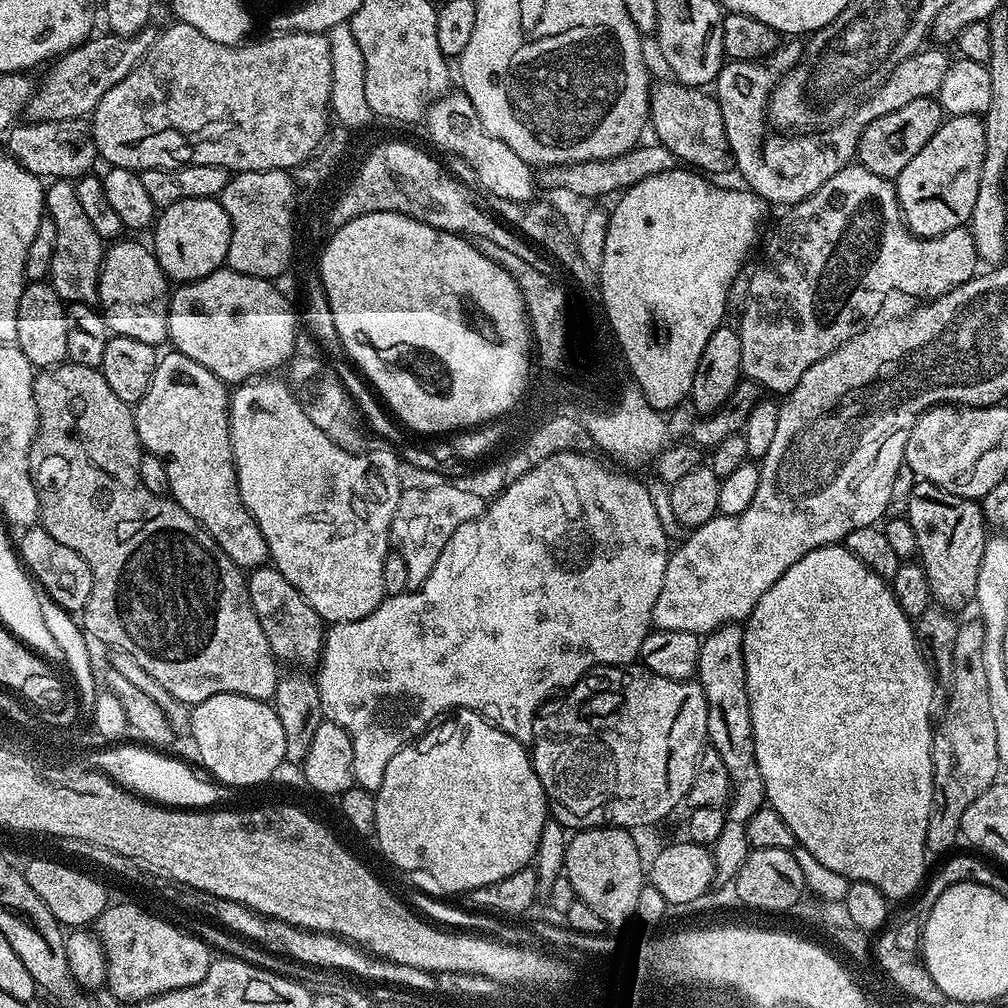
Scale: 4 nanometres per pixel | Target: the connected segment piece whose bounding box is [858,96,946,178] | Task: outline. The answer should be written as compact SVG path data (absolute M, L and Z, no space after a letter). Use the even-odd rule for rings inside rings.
M927 96L926 98L916 98L914 102L906 102L899 110L890 110L890 114L882 114L882 118L874 118L870 126L860 139L858 149L858 162L866 170L885 178L894 178L902 174L902 169L934 138L940 125L944 123L946 113L940 106L939 99Z

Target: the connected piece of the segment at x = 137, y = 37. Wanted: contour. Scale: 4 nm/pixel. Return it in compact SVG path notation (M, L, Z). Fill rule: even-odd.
M149 26L133 36L93 35L64 53L47 69L49 72L44 85L33 91L30 102L23 110L23 119L41 124L87 117L96 109L98 102L102 102L102 94L106 94L110 86L118 86L118 82L122 82L122 78L126 78L126 74L130 74L130 70L134 70L134 66L138 66L138 62L152 49L158 35L157 29L154 29Z

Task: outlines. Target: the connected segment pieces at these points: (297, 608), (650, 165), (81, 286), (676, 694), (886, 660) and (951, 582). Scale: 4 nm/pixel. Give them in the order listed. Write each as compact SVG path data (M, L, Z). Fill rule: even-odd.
M274 566L251 569L247 573L246 583L252 609L262 626L262 634L266 634L266 642L277 661L284 663L285 660L286 663L293 664L291 667L296 670L315 669L320 663L320 654L324 650L324 633L326 631L326 624L321 620L320 613L309 606L307 598L290 582L286 582L284 575Z
M640 144L622 155L615 156L609 160L578 161L576 164L560 164L556 167L545 167L542 174L542 184L545 189L566 187L576 194L584 195L589 198L595 196L608 196L611 192L619 193L644 181L647 177L656 173L669 172L678 166L676 155L661 144L646 146Z
M52 180L44 194L44 206L47 219L52 219L52 228L56 231L47 279L61 300L68 304L92 304L100 294L100 266L104 262L105 241L101 240L98 230L94 230L90 218L86 218L73 181Z
M604 666L595 674L589 674L583 680L572 685L567 689L565 696L568 696L565 700L557 699L555 702L545 704L532 722L532 742L530 745L532 765L544 787L544 797L548 799L548 811L553 821L559 823L560 827L565 830L583 830L605 826L637 830L636 828L642 827L643 824L656 824L659 820L666 819L679 804L685 803L690 790L690 782L694 780L696 763L702 750L708 744L706 694L699 682L695 679L671 680L670 678L662 678L643 666Z
M827 544L825 548L798 558L798 562L794 562L794 566L790 566L790 570L786 570L786 574L782 574L782 578L778 578L778 582L774 582L774 586L770 586L762 598L758 598L758 606L754 606L748 615L743 629L754 754L758 758L758 770L762 770L767 803L778 814L782 814L782 822L790 826L797 845L805 847L827 869L844 875L849 882L861 880L870 882L870 886L878 886L878 890L882 890L889 901L904 900L908 895L911 897L926 880L926 826L934 814L932 699L936 696L938 685L922 646L916 640L913 621L902 610L902 606L898 606L889 581L871 572L858 558L854 558L854 554L850 554L848 548L840 544Z
M920 480L908 492L906 518L910 522L910 526L914 526L918 560L926 570L933 601L945 610L957 610L956 608L964 608L967 604L969 607L976 599L978 566L982 566L986 539L983 507L977 501L968 500L958 494L950 494L946 490L934 486L929 480Z

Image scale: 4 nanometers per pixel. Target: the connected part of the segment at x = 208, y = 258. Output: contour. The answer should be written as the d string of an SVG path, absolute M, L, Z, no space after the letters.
M190 198L163 209L154 224L154 255L172 282L200 280L225 267L230 250L232 223L219 199Z

